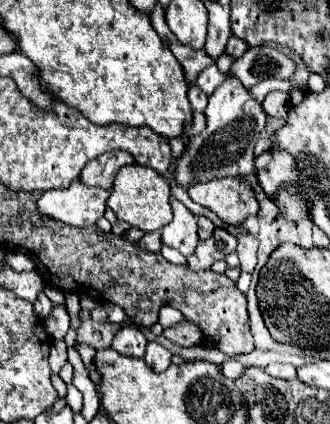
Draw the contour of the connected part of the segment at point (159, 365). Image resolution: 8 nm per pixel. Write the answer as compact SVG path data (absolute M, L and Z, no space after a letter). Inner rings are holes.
M150 343L146 347L146 355L144 355L144 361L148 367L152 367L156 373L162 373L170 367L170 357L172 353L168 349L164 349L162 345L158 343Z

